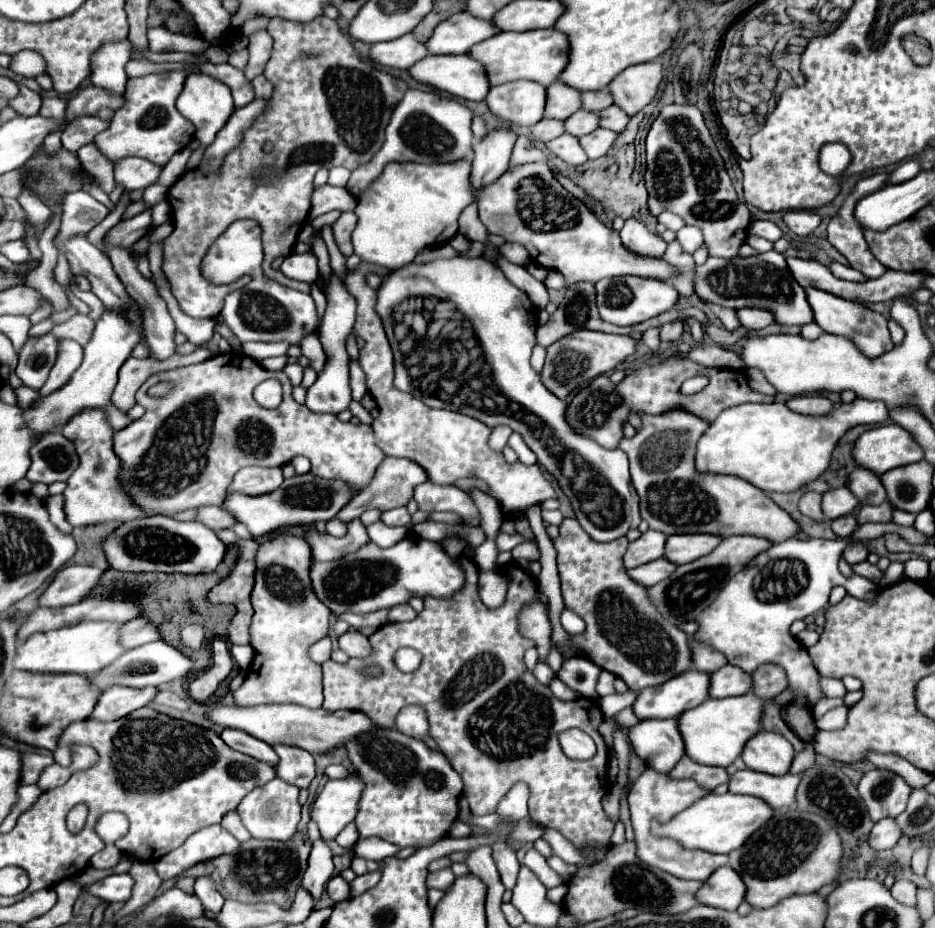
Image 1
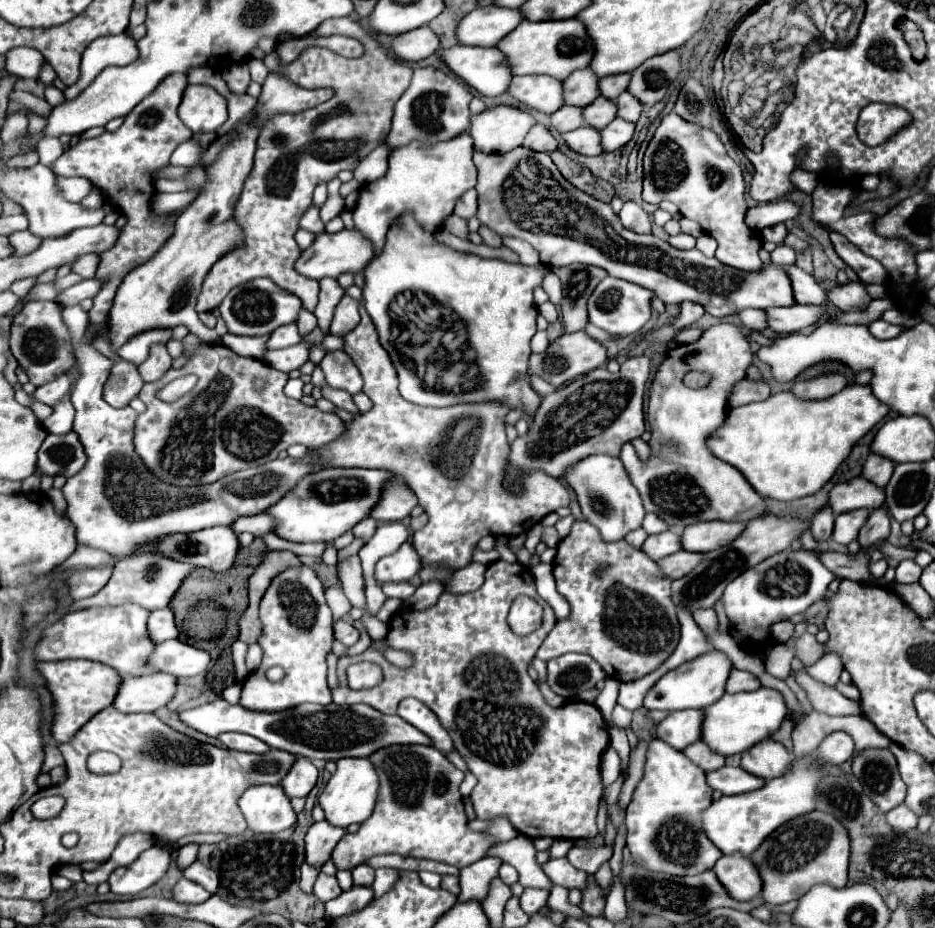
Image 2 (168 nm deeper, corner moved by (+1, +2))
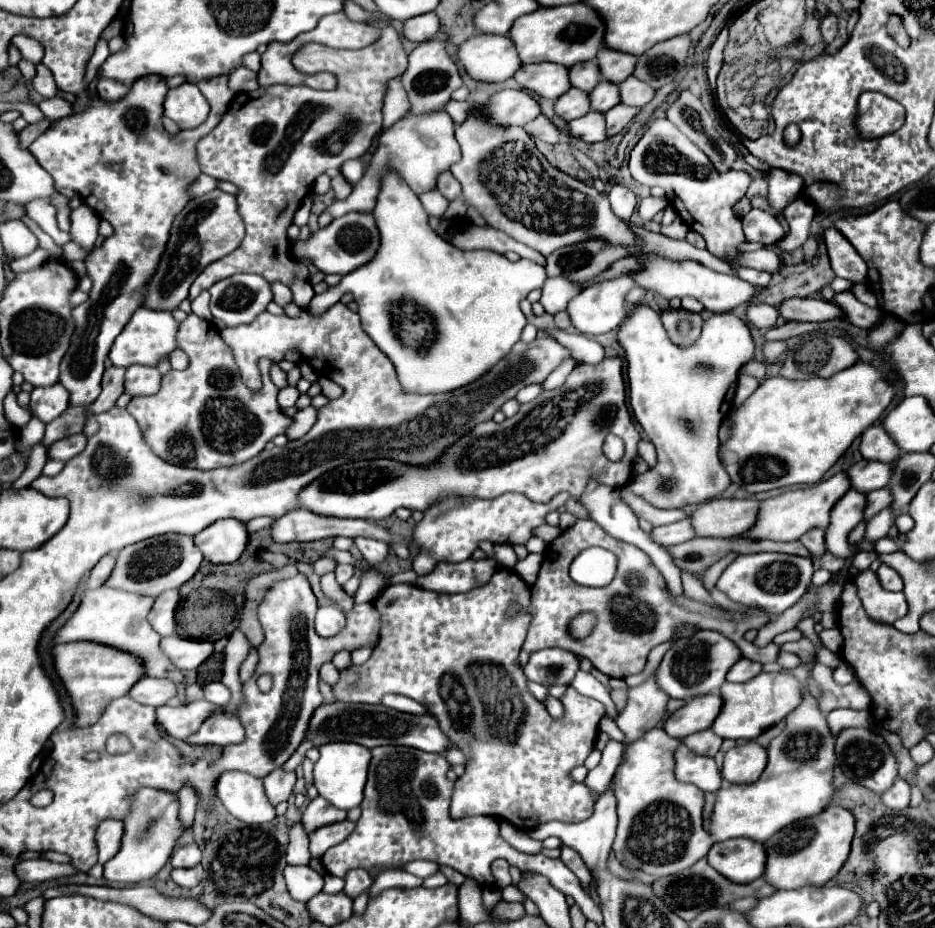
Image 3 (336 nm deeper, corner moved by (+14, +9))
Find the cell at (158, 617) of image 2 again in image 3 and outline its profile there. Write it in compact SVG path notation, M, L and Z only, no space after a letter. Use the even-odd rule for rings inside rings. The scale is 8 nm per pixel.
M170 589L156 597L152 611L148 613L148 623L156 633L160 635L172 635L174 633L174 611L178 605L178 589Z

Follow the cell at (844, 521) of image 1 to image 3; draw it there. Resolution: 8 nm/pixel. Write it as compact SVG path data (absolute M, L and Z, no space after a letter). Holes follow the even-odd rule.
M852 489L832 507L830 525L826 529L826 547L832 555L842 559L848 557L850 553L848 533L862 521L864 507L866 507L866 495Z

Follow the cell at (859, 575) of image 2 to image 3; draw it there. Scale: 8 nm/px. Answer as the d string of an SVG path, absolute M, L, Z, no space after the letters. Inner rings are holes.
M694 537L690 541L684 541L680 545L672 545L666 549L670 557L674 559L674 565L682 571L702 571L708 569L712 563L722 559L726 553L736 551L736 553L760 553L760 551L778 551L778 553L788 553L788 555L810 555L808 549L800 541L792 543L776 543L776 541L750 541L750 539L704 539L704 537Z

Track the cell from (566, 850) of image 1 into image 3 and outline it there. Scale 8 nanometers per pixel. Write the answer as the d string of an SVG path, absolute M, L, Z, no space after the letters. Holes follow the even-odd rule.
M562 845L562 861L564 861L564 865L570 869L570 871L574 871L574 875L576 877L580 877L580 883L582 883L582 888L586 893L590 894L590 881L592 879L592 875L590 875L590 869L586 867L586 863L584 863L584 859L572 849L572 847L566 847L566 845Z

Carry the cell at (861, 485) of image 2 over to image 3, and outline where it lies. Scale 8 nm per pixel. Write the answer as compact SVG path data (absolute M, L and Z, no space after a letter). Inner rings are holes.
M858 461L848 471L850 487L860 493L870 493L888 485L888 477L892 475L892 465L878 461Z

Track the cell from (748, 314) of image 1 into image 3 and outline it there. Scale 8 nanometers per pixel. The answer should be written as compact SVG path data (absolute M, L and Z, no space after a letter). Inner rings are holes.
M790 297L778 305L780 317L788 321L828 321L842 317L842 311L832 303L820 297Z

